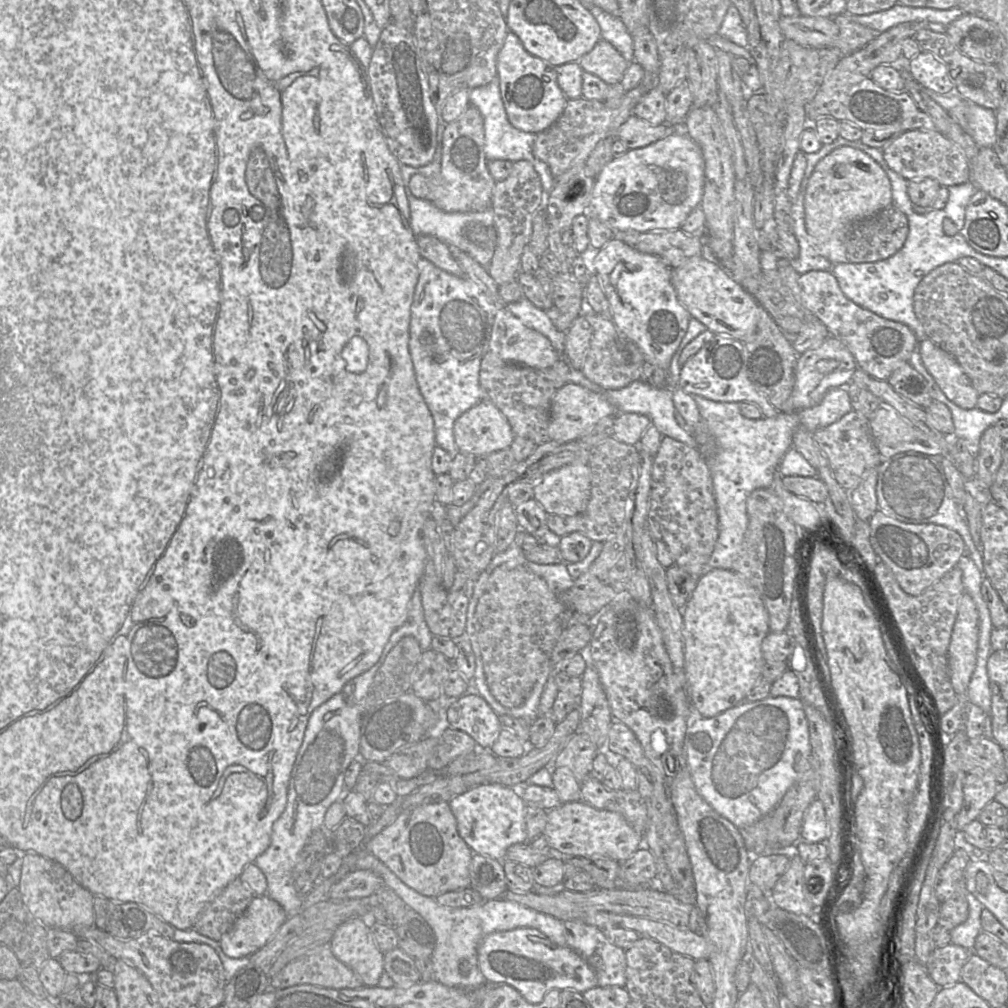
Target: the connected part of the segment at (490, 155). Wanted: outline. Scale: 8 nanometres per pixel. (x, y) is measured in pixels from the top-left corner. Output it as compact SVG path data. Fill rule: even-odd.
M497 78L486 85L471 89L469 102L470 106L474 106L480 111L484 120L485 152L488 160L501 159L512 163L519 160L526 160L534 167L540 177L543 187L541 209L544 210L544 214L546 213L547 217L547 199L554 184L554 176L552 175L548 165L534 156L533 146L536 134L521 131L510 123L501 98Z

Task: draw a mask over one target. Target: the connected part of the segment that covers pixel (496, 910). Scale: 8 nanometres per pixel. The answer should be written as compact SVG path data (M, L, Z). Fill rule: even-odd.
M358 850L343 859L349 869L368 870L379 876L384 885L392 889L408 908L421 915L431 926L436 937L435 949L430 957L433 964L434 980L444 986L472 990L482 987L487 982L478 967L478 947L485 936L494 932L516 928L534 928L558 946L568 946L564 921L551 915L504 899L485 900L471 907L448 908L438 904L434 898L424 896L408 887L384 863L367 850ZM461 960L466 960L470 965L470 970L466 976L459 972Z

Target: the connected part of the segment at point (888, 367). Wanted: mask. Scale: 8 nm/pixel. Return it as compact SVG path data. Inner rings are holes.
M809 271L799 276L802 306L821 323L829 334L840 340L852 354L857 368L878 380L887 380L893 370L909 358L916 337L905 324L885 319L848 299L830 271Z

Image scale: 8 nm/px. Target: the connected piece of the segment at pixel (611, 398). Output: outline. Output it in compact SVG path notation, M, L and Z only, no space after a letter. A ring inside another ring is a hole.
M677 350L675 352L670 367L666 371L667 385L663 388L655 388L650 386L643 380L637 380L621 389L606 390L598 386L597 384L574 378L571 372L572 367L568 362L566 362L569 367L569 382L583 386L595 393L602 395L616 409L617 413L636 413L644 415L650 419L651 423L663 436L668 436L677 441L683 442L690 447L697 448L697 442L693 433L689 429L681 427L674 417L674 414L678 413L678 411L674 407L672 393L674 389L678 388L681 370L679 366L679 357L681 352L682 350Z

